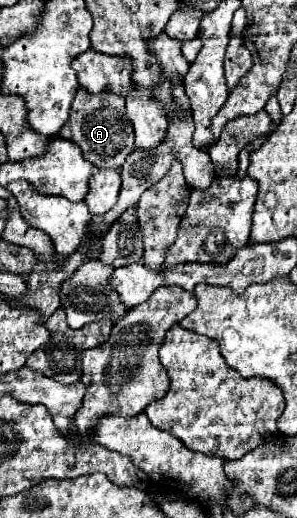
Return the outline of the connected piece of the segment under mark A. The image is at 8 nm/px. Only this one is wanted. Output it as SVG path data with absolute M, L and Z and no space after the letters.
M77 88L77 94L71 106L71 118L61 128L59 136L79 144L79 148L83 150L83 158L103 170L121 168L129 152L135 148L133 126L125 114L125 98L115 96L115 94L89 96L89 92L81 88Z

